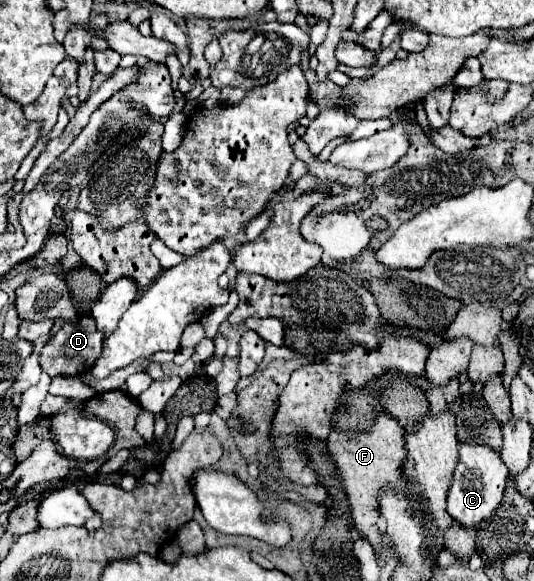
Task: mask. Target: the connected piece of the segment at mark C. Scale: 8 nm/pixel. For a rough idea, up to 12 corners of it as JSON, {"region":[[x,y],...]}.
{"region":[[459,441],[447,511],[479,527],[501,503],[509,469],[483,443]]}

